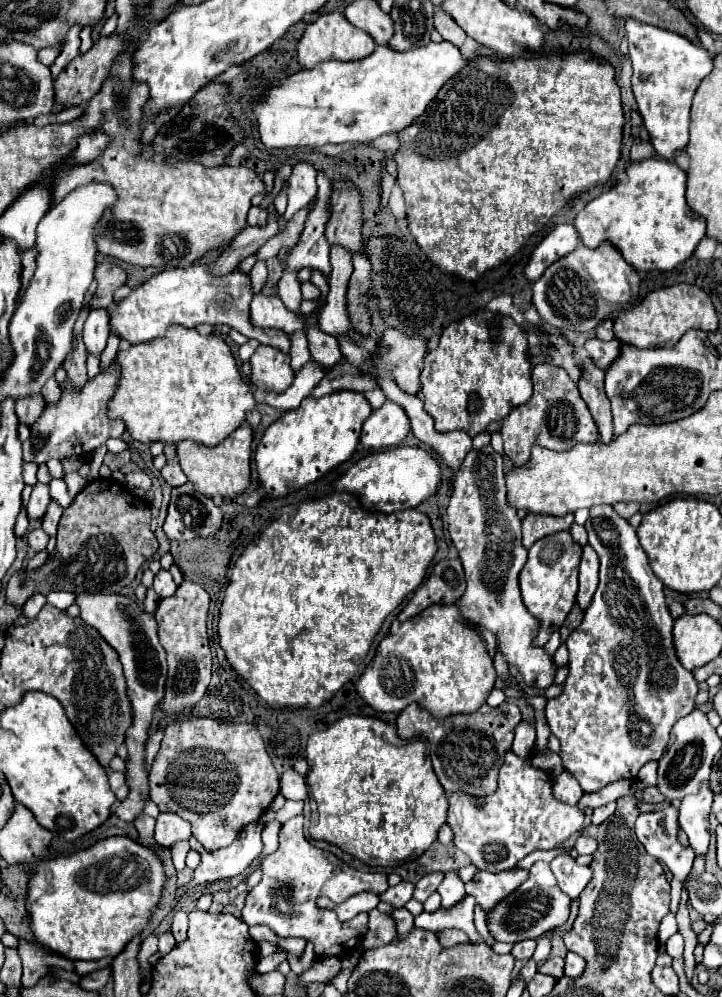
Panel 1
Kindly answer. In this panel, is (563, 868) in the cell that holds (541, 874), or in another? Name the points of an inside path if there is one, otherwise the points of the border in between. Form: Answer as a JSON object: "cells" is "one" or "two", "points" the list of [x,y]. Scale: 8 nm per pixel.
{"cells":"two","points":[[549,863],[550,870],[552,870],[552,872],[554,873],[560,890],[562,890],[564,894],[567,894],[571,899],[573,899]]}

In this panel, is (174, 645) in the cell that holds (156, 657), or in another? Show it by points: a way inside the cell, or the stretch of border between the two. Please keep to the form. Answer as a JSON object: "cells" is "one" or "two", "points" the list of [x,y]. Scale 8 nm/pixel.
{"cells":"two","points":[[154,615],[157,622],[159,641],[166,651],[168,663],[165,696],[158,708]]}

